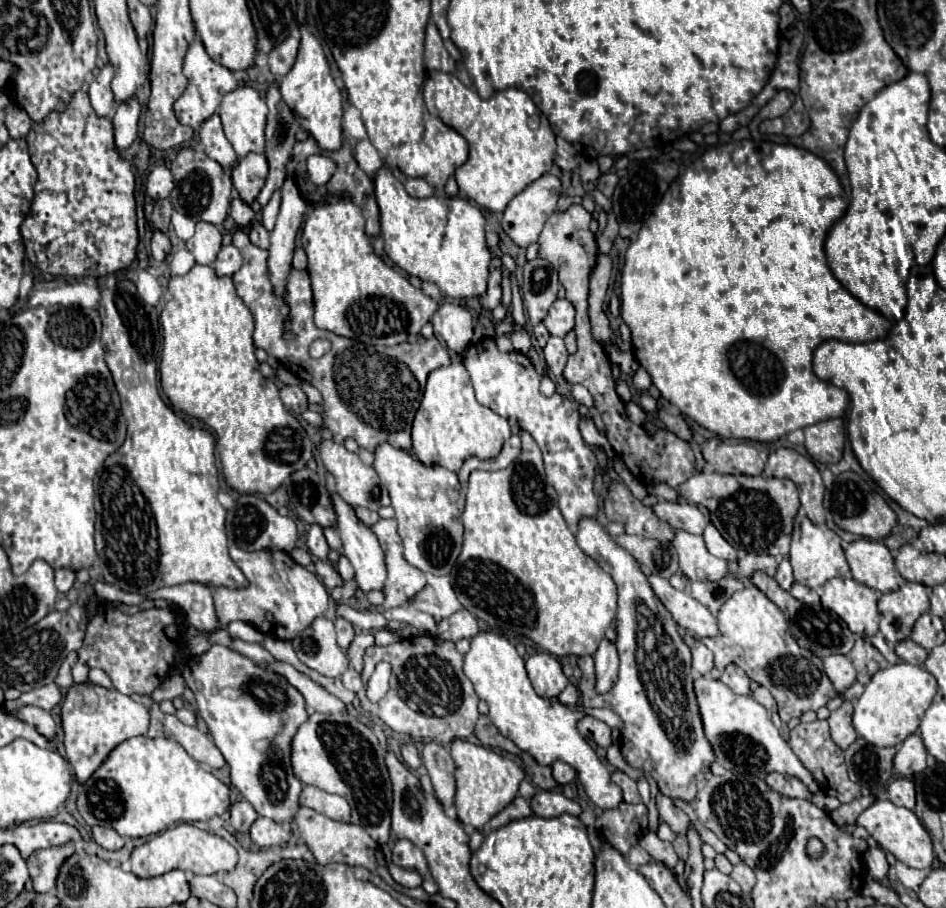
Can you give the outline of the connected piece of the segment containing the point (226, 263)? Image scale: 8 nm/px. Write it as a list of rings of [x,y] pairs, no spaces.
[[[227,245],[227,247],[221,247],[219,255],[217,255],[217,261],[215,261],[215,271],[217,275],[233,275],[239,271],[241,267],[241,253],[235,245]]]

